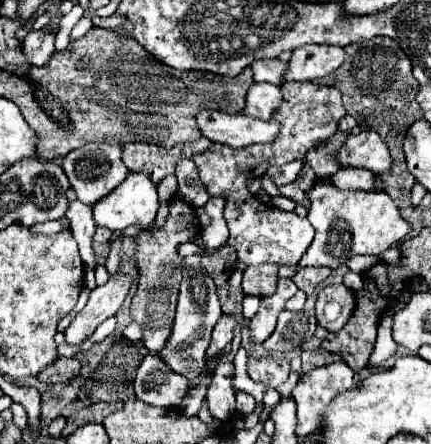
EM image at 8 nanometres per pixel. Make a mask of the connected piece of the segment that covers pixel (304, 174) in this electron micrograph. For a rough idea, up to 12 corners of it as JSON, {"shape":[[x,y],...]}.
{"shape":[[305,163],[301,175],[281,195],[309,207],[309,191],[315,183],[313,169]]}

